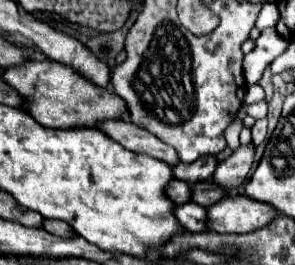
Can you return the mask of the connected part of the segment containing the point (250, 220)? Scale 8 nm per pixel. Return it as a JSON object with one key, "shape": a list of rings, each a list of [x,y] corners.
{"shape":[[[246,195],[226,197],[220,203],[208,207],[208,229],[218,231],[218,233],[252,233],[252,231],[272,223],[276,217],[278,217],[276,209],[272,209],[272,205],[268,205],[268,203],[252,201]]]}

